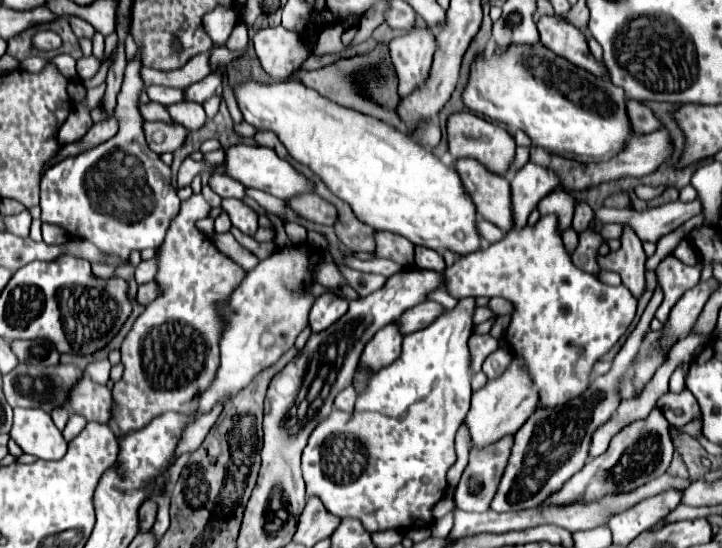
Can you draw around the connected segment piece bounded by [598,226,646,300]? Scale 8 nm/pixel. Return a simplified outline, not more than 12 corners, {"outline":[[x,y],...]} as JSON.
{"outline":[[624,226],[622,246],[598,256],[600,270],[614,270],[636,300],[646,288],[646,254]]}

